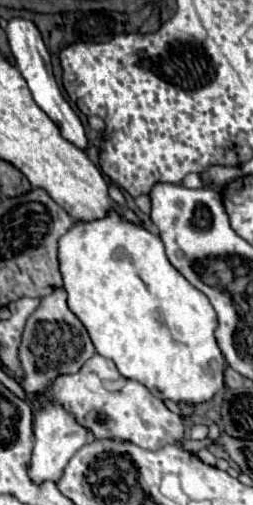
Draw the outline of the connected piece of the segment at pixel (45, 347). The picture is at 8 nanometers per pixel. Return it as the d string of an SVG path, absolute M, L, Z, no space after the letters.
M56 288L52 294L40 300L40 306L28 318L20 344L20 360L26 372L24 386L28 392L42 392L60 374L72 374L82 368L82 364L94 354L94 344L78 320L78 316L66 304L66 290Z

